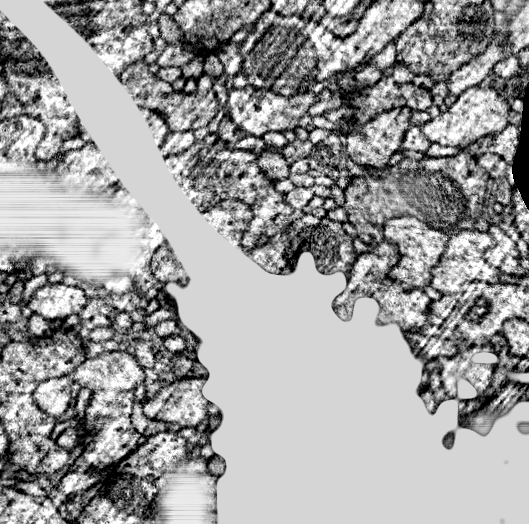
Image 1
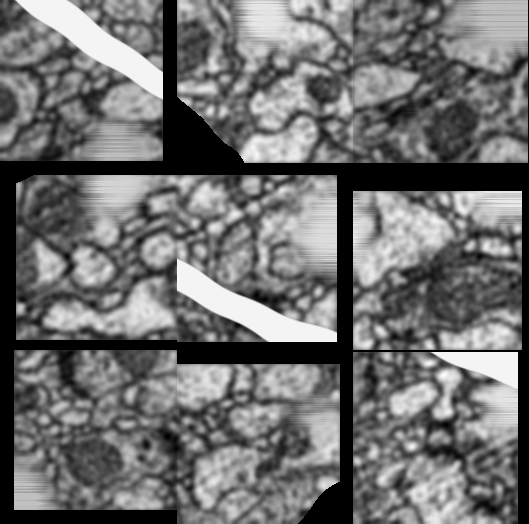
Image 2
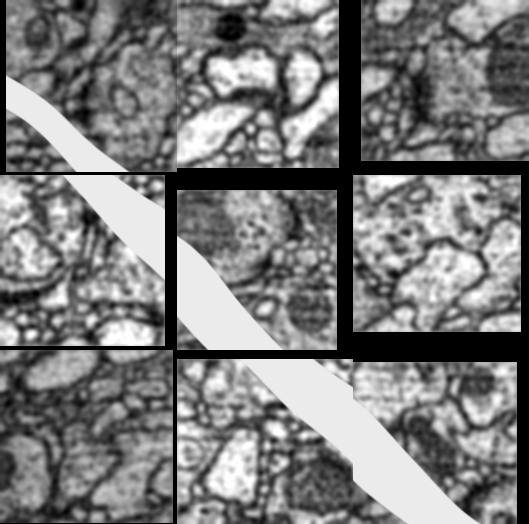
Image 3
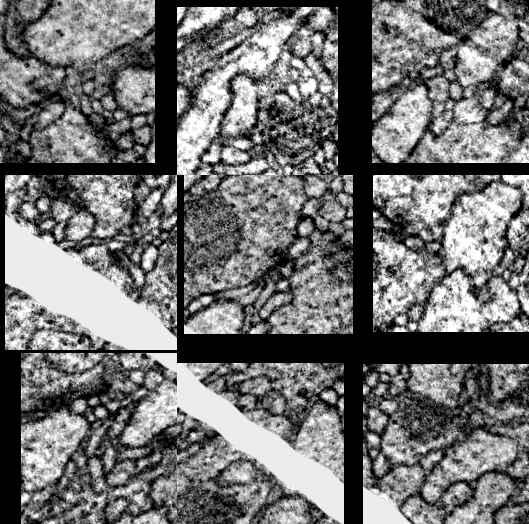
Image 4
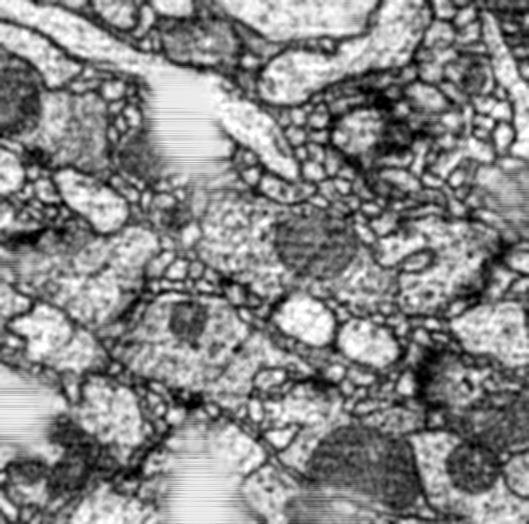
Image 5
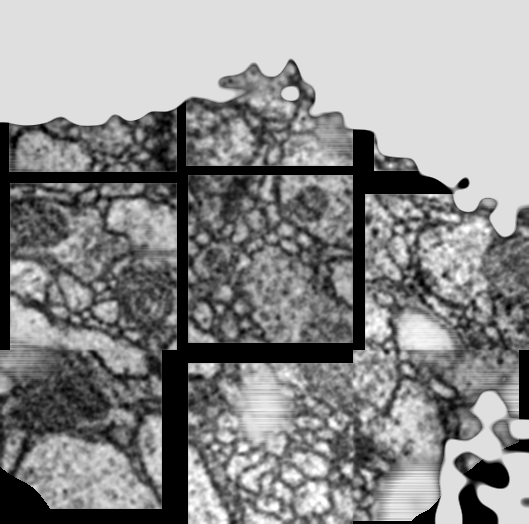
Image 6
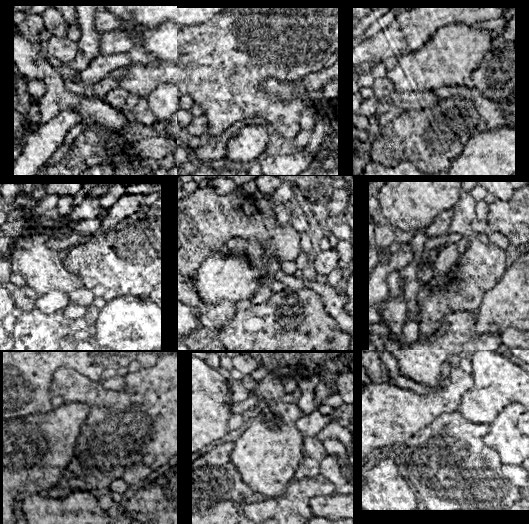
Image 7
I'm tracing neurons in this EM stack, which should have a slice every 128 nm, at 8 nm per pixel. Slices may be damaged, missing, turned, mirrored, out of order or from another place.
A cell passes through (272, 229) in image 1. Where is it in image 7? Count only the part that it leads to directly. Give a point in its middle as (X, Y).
(128, 261)

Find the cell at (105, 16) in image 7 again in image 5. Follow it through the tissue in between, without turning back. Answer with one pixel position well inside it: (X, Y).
(441, 32)

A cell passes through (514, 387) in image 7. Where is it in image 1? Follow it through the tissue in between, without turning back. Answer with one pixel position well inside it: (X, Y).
(481, 308)

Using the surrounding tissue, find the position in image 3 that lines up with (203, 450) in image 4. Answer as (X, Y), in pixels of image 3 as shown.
(146, 409)

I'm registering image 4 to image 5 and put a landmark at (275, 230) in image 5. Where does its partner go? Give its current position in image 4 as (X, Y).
(230, 211)

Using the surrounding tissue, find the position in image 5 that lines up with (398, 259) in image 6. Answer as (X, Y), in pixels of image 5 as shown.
(271, 374)

